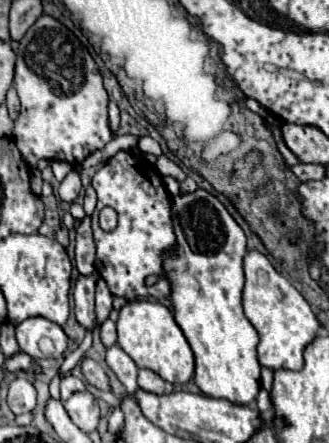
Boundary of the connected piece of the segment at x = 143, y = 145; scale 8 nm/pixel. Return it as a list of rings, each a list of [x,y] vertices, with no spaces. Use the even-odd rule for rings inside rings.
[[[140,136],[138,141],[138,148],[144,155],[154,154],[159,156],[162,154],[159,143],[150,136]]]

